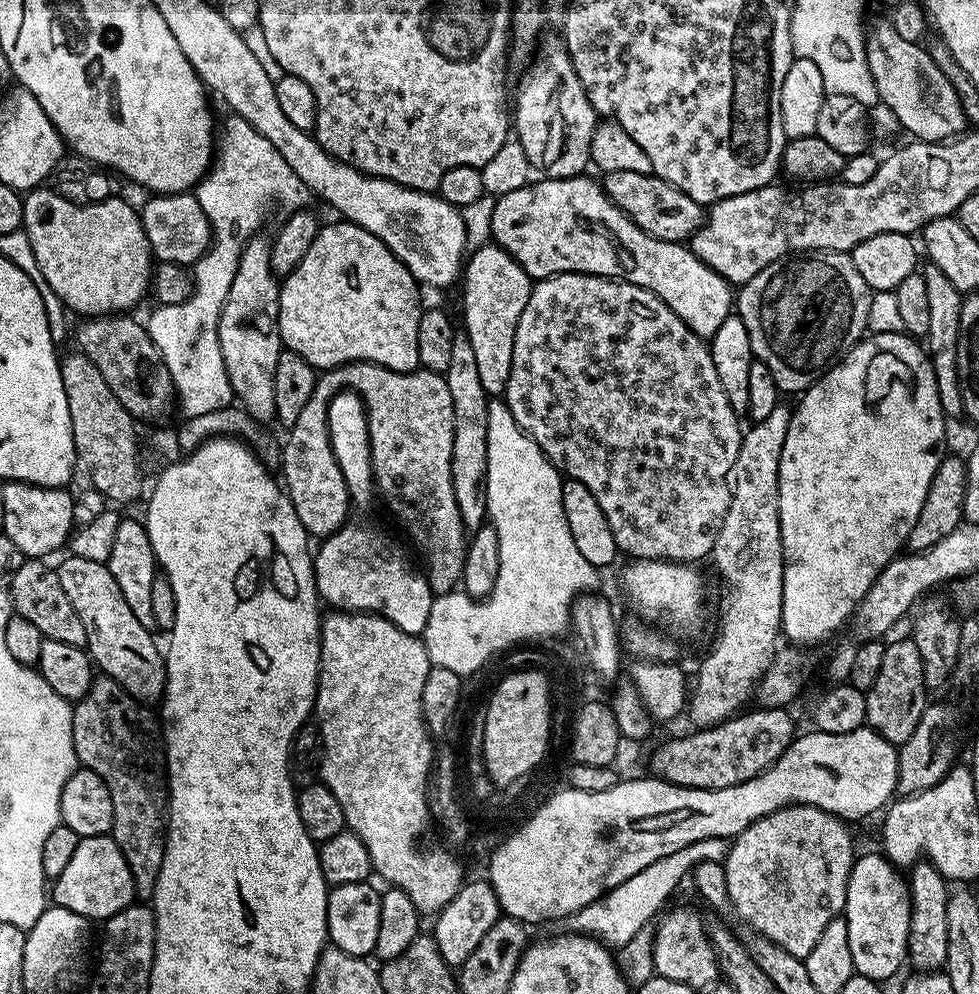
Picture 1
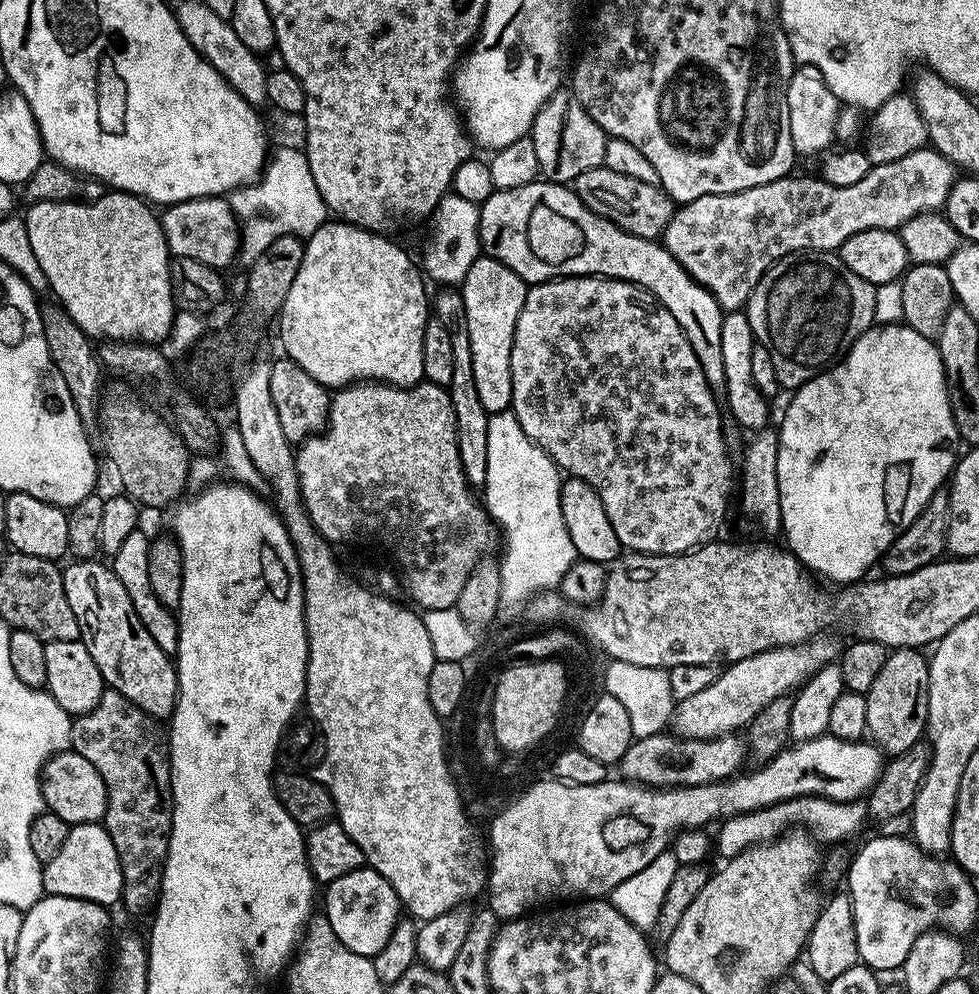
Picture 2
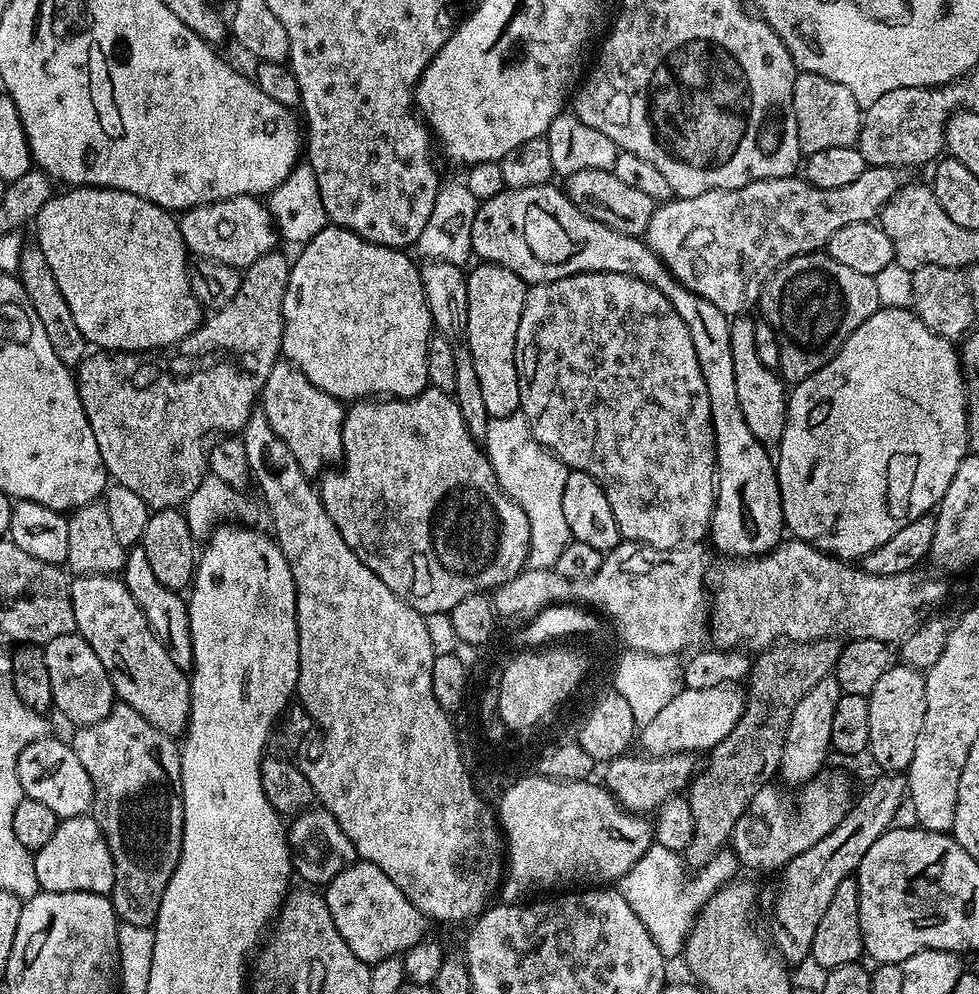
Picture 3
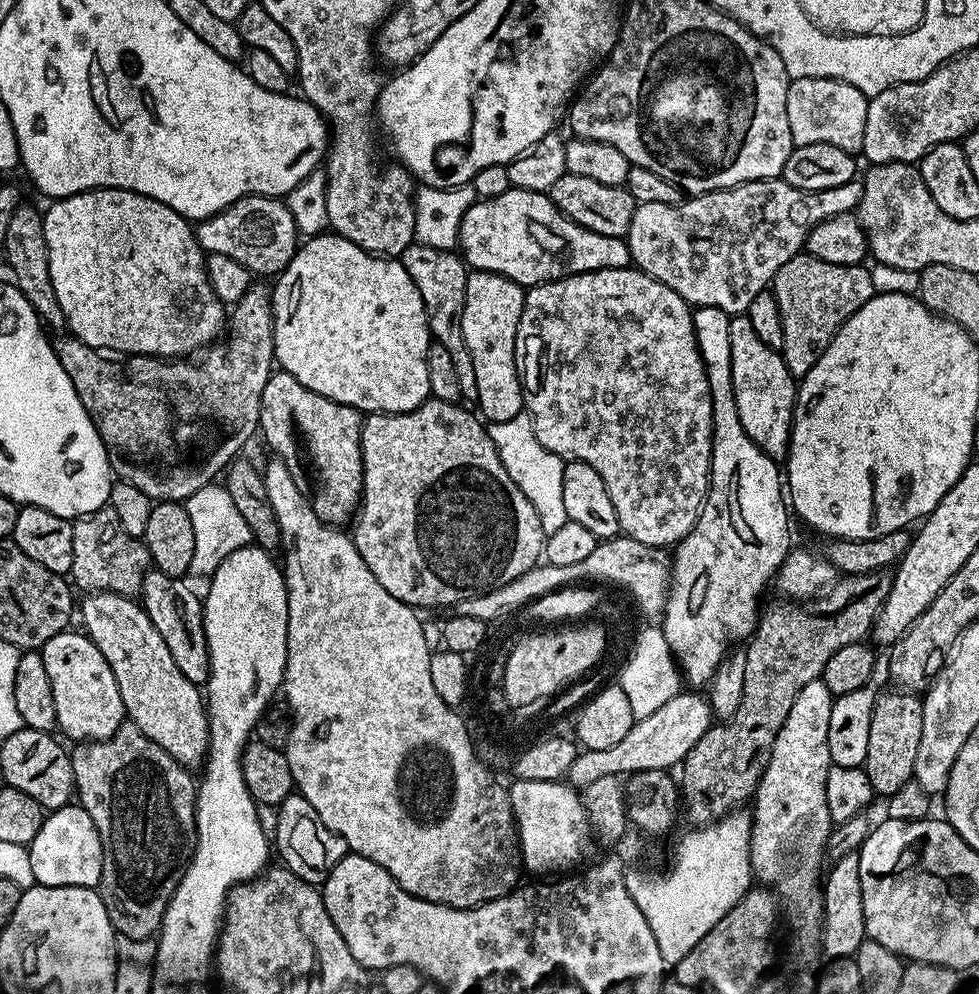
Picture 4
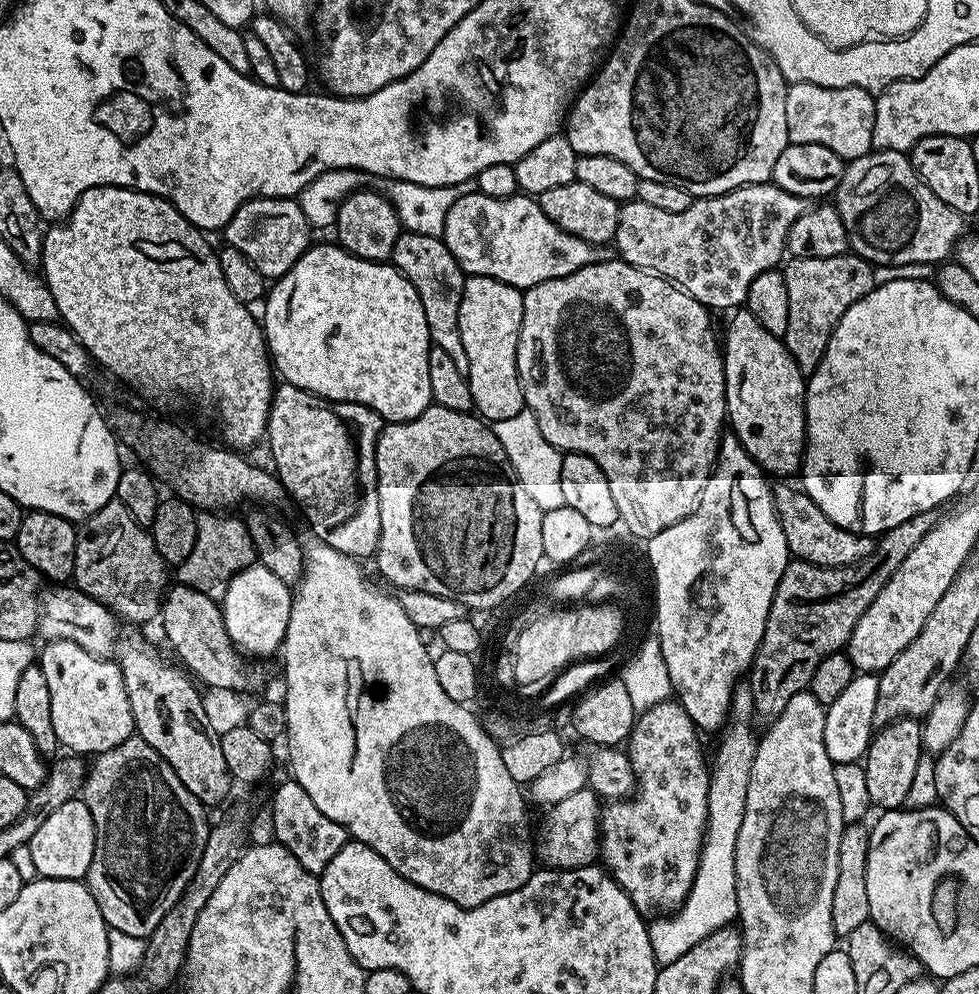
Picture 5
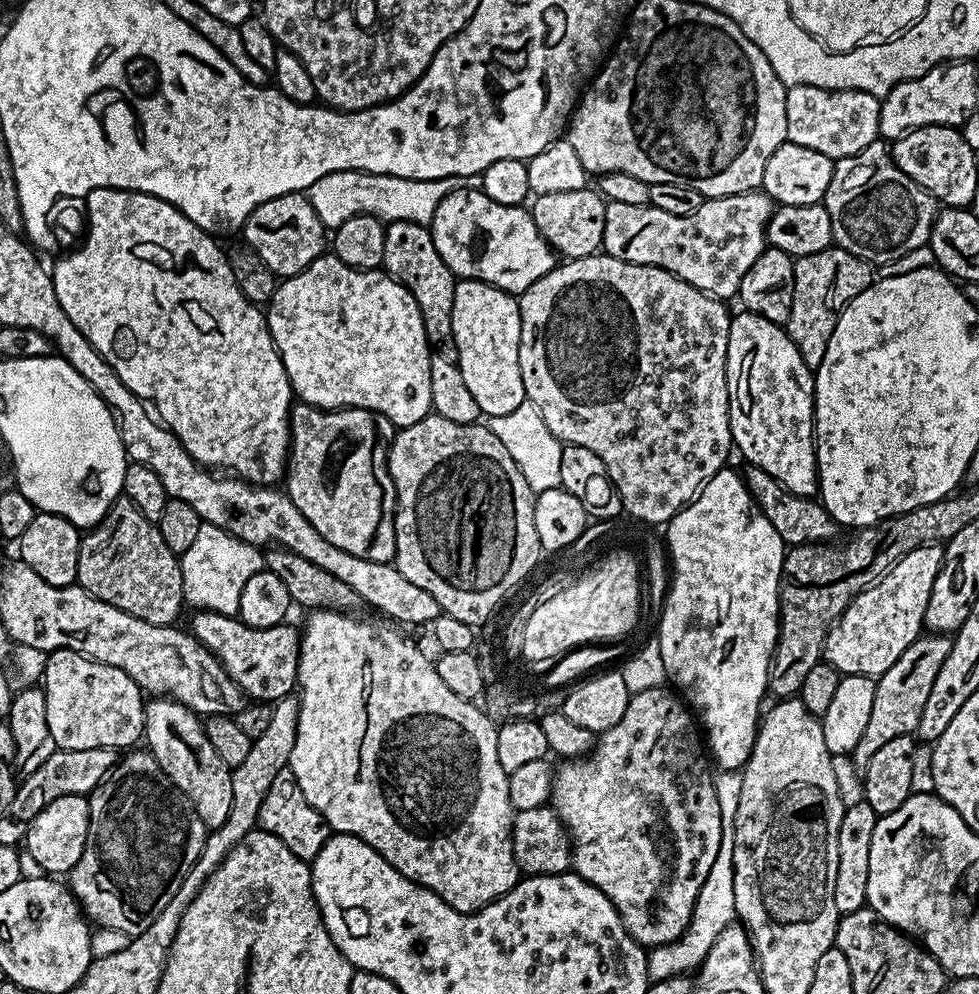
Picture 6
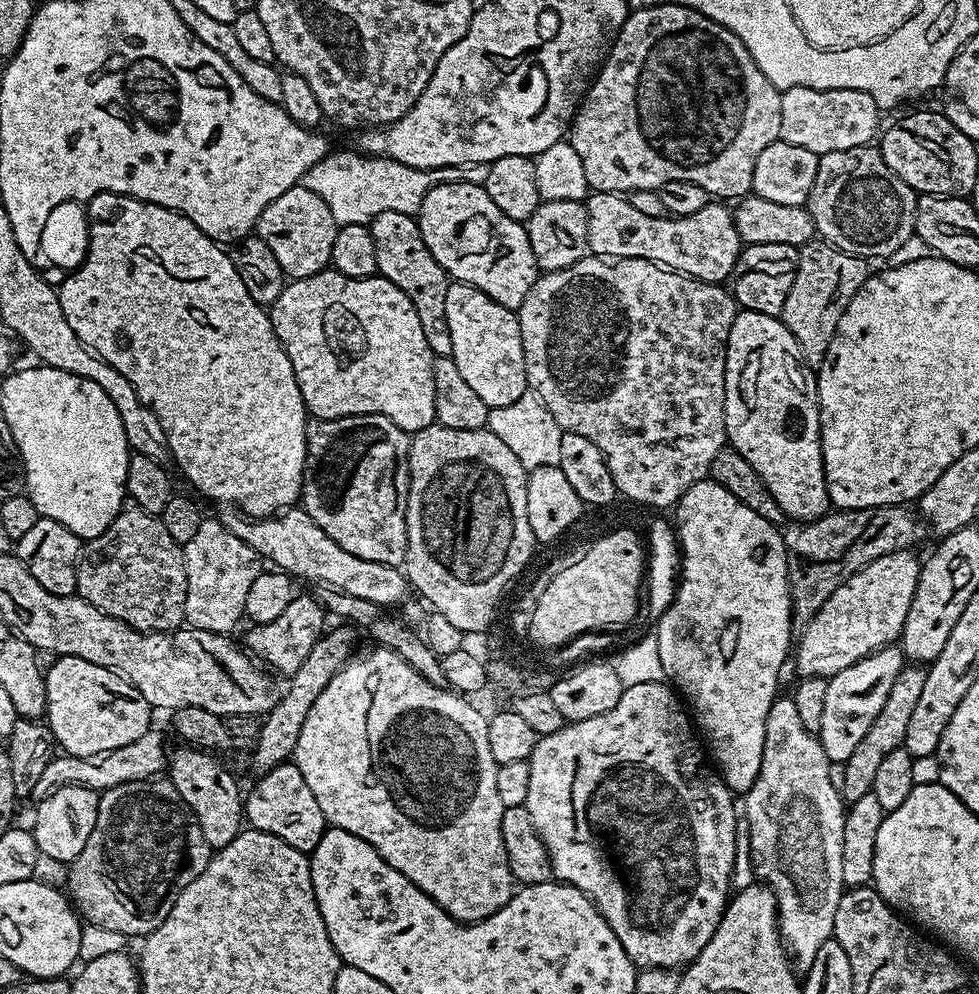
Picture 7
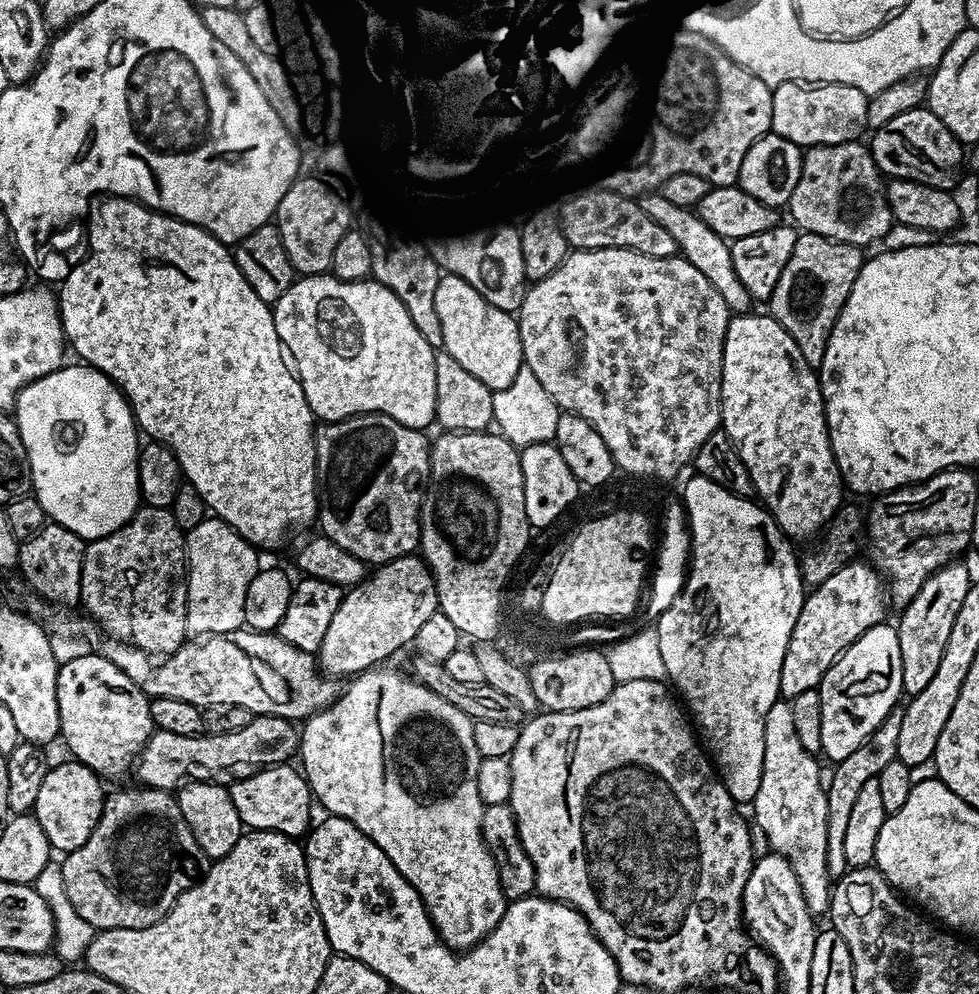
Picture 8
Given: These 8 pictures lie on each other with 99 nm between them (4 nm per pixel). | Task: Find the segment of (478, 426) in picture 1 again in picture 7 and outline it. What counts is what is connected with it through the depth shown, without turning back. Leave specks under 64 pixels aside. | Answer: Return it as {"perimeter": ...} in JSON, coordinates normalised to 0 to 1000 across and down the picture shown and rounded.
{"perimeter":[[[394,211],[394,215],[386,215],[380,220],[378,228],[382,239],[382,256],[386,256],[385,275],[402,284],[402,288],[407,288],[407,292],[411,292],[411,296],[423,304],[423,312],[427,312],[427,324],[431,324],[431,336],[435,336],[435,348],[439,348],[442,359],[461,358],[460,328],[456,328],[456,292],[460,279],[445,263],[443,256],[439,256],[435,243],[431,243],[426,218],[416,217],[407,211]]]}

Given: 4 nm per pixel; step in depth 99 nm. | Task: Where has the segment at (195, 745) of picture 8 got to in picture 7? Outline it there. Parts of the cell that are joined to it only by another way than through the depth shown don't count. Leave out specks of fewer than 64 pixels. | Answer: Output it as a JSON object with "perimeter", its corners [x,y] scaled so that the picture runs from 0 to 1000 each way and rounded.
{"perimeter":[[[152,734],[145,738],[145,742],[140,742],[133,746],[133,751],[121,751],[121,755],[112,755],[105,759],[95,761],[72,761],[68,759],[54,760],[53,766],[43,775],[43,783],[39,783],[37,797],[48,799],[63,791],[79,789],[89,793],[105,795],[115,793],[129,787],[138,785],[153,785],[164,780],[163,777],[173,772],[174,761],[168,758],[168,740],[160,734]]]}

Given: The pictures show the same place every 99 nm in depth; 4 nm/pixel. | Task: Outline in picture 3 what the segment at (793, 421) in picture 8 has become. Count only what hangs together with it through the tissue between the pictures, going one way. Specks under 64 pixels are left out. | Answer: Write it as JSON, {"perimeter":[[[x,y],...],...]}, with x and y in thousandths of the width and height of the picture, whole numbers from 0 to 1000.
{"perimeter":[[[757,316],[746,322],[746,352],[750,360],[750,380],[754,384],[754,405],[758,408],[762,429],[766,429],[770,441],[782,449],[793,449],[799,441],[805,420],[803,386],[790,371],[778,368],[775,363],[774,352],[770,352],[770,328],[773,323],[766,319],[767,317]]]}

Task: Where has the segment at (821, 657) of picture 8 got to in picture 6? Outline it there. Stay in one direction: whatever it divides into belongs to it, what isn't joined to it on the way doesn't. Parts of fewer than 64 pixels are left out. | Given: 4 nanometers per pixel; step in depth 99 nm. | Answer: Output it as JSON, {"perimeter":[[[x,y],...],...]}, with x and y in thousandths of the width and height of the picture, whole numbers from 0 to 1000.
{"perimeter":[[[960,547],[930,553],[904,579],[877,596],[842,643],[844,667],[862,680],[897,682],[909,674],[921,662],[921,654],[942,639],[946,606],[950,606],[950,594],[954,594],[954,581],[958,581],[963,564],[964,553]]]}

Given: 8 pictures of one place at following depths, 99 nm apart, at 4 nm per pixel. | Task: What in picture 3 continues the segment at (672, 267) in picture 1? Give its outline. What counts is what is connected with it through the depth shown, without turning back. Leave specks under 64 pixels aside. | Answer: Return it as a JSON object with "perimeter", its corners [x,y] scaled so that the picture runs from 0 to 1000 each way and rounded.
{"perimeter":[[[561,183],[554,187],[537,187],[536,189],[516,189],[514,193],[505,195],[505,199],[493,202],[487,208],[484,215],[484,227],[482,228],[482,252],[491,263],[501,266],[511,266],[517,272],[521,272],[525,276],[529,276],[535,281],[536,287],[557,286],[563,282],[573,282],[579,278],[588,278],[592,274],[626,274],[627,276],[639,276],[652,280],[656,284],[660,284],[664,288],[671,290],[676,296],[680,296],[680,300],[684,304],[684,308],[688,308],[688,312],[693,312],[693,320],[697,320],[697,324],[701,324],[701,332],[705,332],[705,340],[709,344],[709,356],[713,356],[713,372],[717,372],[717,381],[721,383],[721,397],[725,400],[725,421],[729,429],[729,445],[731,446],[731,508],[727,514],[727,529],[725,532],[726,550],[732,556],[741,555],[744,561],[767,561],[770,559],[778,559],[782,555],[789,554],[794,547],[797,546],[803,535],[801,526],[801,514],[799,513],[799,505],[797,504],[797,487],[793,484],[793,469],[790,460],[784,460],[785,452],[774,441],[770,441],[770,437],[766,433],[766,429],[762,429],[762,421],[758,418],[758,408],[754,405],[754,384],[750,380],[750,360],[746,352],[746,320],[737,312],[733,312],[733,308],[729,308],[729,304],[721,304],[721,300],[717,300],[713,296],[706,294],[701,288],[697,288],[686,279],[686,274],[675,264],[668,252],[664,252],[664,247],[653,237],[640,237],[639,235],[631,235],[631,231],[623,231],[623,227],[615,227],[615,223],[607,223],[607,219],[599,219],[599,215],[594,215],[594,211],[590,211],[590,207],[586,207],[586,203],[582,203],[582,199],[571,188],[567,189],[567,184]]]}

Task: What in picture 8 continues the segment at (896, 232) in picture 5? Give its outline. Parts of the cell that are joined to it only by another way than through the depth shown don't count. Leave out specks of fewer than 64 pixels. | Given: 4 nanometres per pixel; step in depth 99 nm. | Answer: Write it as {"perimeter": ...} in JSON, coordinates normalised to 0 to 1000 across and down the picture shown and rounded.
{"perimeter":[[[878,141],[824,150],[819,179],[804,212],[809,213],[808,224],[818,234],[830,233],[858,245],[884,247],[902,242],[913,226],[904,178],[893,163],[890,148]]]}

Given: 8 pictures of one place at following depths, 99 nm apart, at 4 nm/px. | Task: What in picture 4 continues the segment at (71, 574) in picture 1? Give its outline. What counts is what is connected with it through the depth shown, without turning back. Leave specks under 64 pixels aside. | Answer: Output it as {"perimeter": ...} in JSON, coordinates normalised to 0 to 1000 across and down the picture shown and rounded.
{"perimeter":[[[96,596],[87,601],[80,608],[81,623],[86,623],[85,635],[104,654],[104,662],[112,666],[130,723],[184,769],[207,770],[212,760],[209,701],[202,689],[182,674],[170,646],[165,646],[165,638],[157,634],[157,626],[136,601],[115,596]]]}

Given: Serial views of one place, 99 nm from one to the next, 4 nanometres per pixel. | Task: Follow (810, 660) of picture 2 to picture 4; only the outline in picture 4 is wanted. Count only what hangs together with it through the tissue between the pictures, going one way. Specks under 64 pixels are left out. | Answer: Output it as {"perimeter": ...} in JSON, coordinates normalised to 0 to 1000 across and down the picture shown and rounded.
{"perimeter":[[[696,694],[688,702],[684,702],[684,706],[680,706],[680,710],[675,710],[668,714],[668,718],[650,725],[644,738],[635,742],[635,746],[622,751],[620,755],[599,753],[589,756],[586,767],[580,772],[579,788],[589,795],[596,795],[611,783],[633,783],[638,779],[673,773],[689,774],[699,766],[701,759],[709,755],[709,746],[713,746],[713,742],[717,742],[717,738],[721,738],[721,734],[728,731],[728,728],[729,717],[722,703],[710,695]]]}

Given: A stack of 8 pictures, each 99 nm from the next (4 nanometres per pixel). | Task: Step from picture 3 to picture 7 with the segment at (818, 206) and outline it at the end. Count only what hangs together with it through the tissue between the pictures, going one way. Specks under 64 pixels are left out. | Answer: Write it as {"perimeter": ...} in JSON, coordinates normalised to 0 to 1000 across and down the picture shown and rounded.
{"perimeter":[[[605,193],[601,207],[601,253],[606,258],[631,262],[663,262],[708,278],[722,286],[739,287],[752,271],[758,253],[756,233],[752,229],[752,219],[747,212],[739,209],[739,204],[725,203],[713,215],[688,217],[679,215],[664,219],[655,215],[646,206],[640,196],[631,193]]]}

